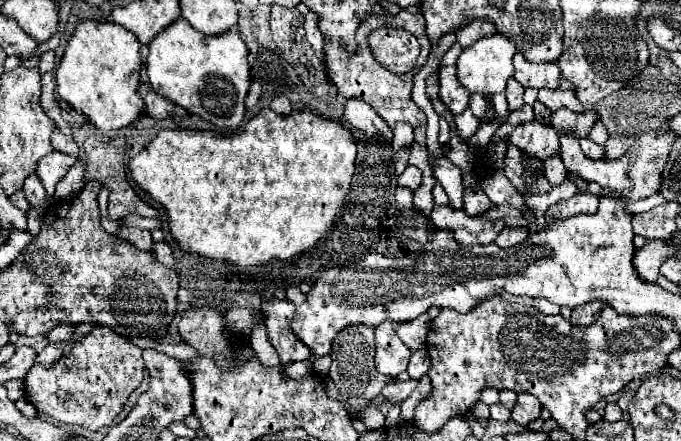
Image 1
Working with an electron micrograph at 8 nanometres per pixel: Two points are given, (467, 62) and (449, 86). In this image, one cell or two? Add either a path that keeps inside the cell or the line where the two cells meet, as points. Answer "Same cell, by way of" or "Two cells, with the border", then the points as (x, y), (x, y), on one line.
Two cells, with the border (463, 48), (462, 54), (457, 60), (457, 78), (464, 86), (464, 89), (471, 94)

